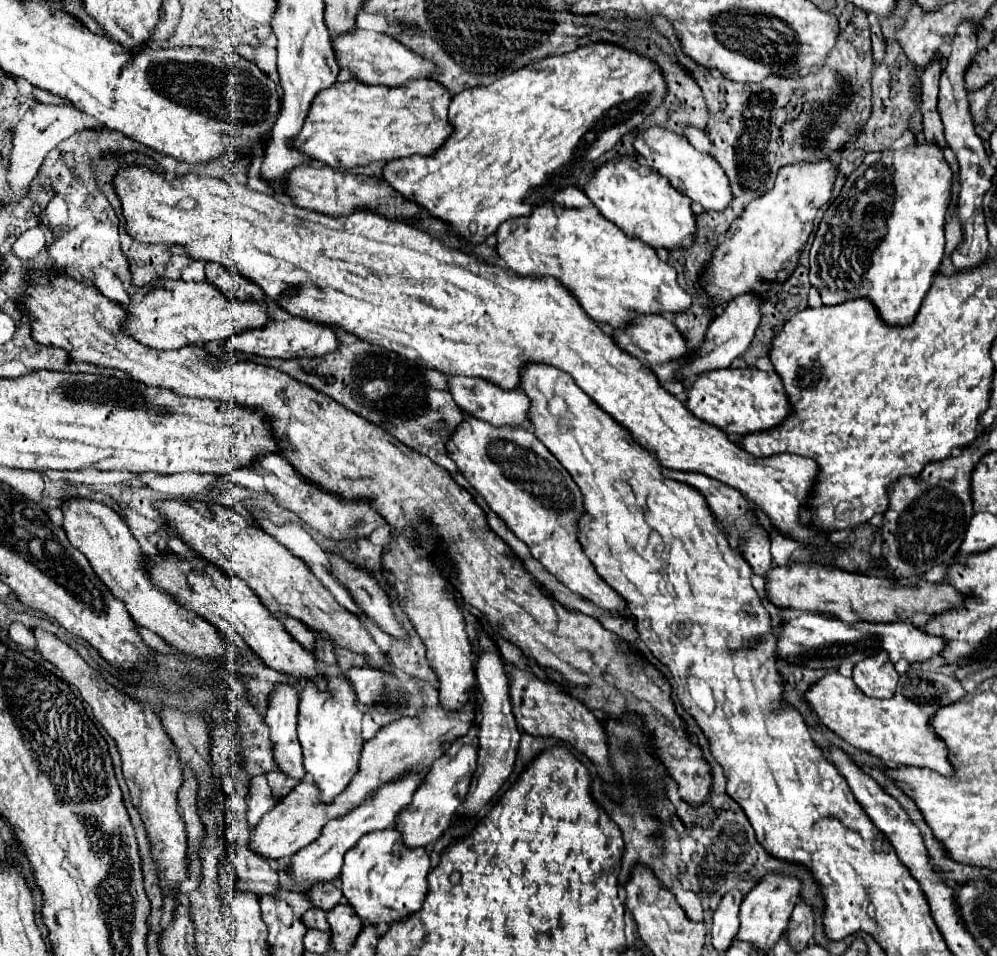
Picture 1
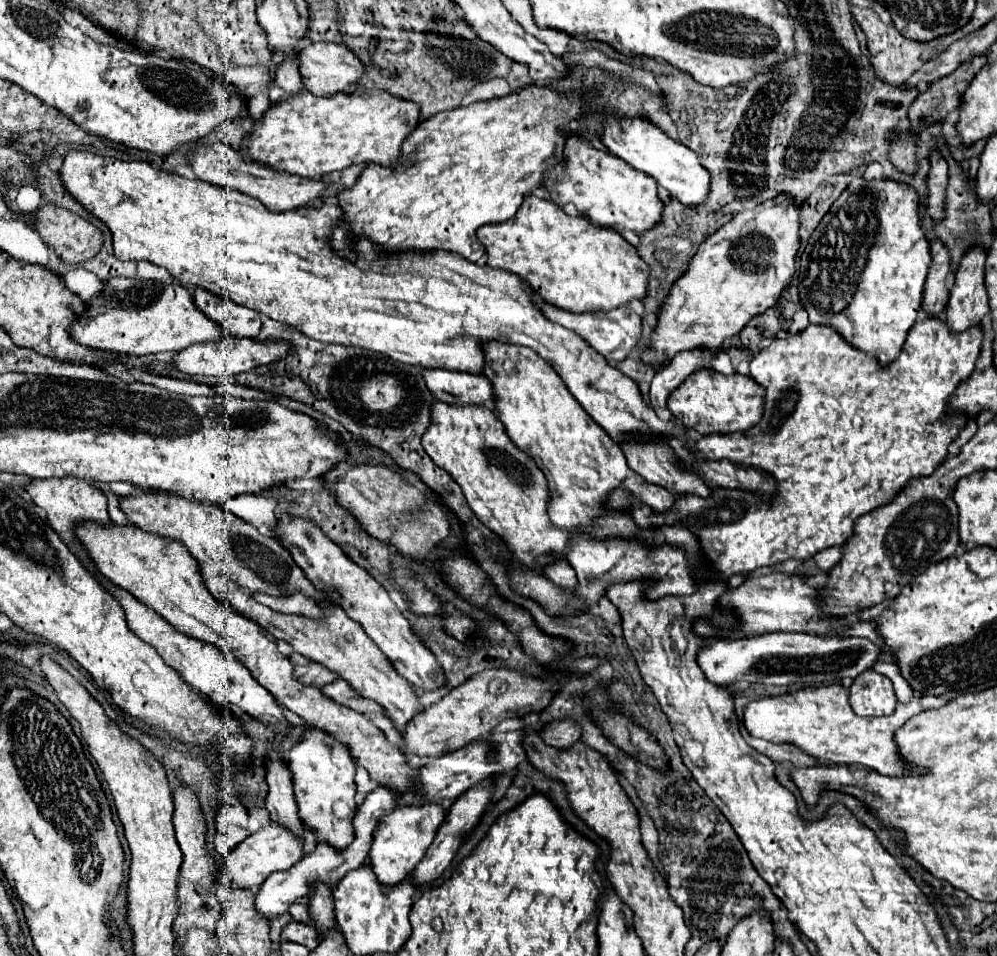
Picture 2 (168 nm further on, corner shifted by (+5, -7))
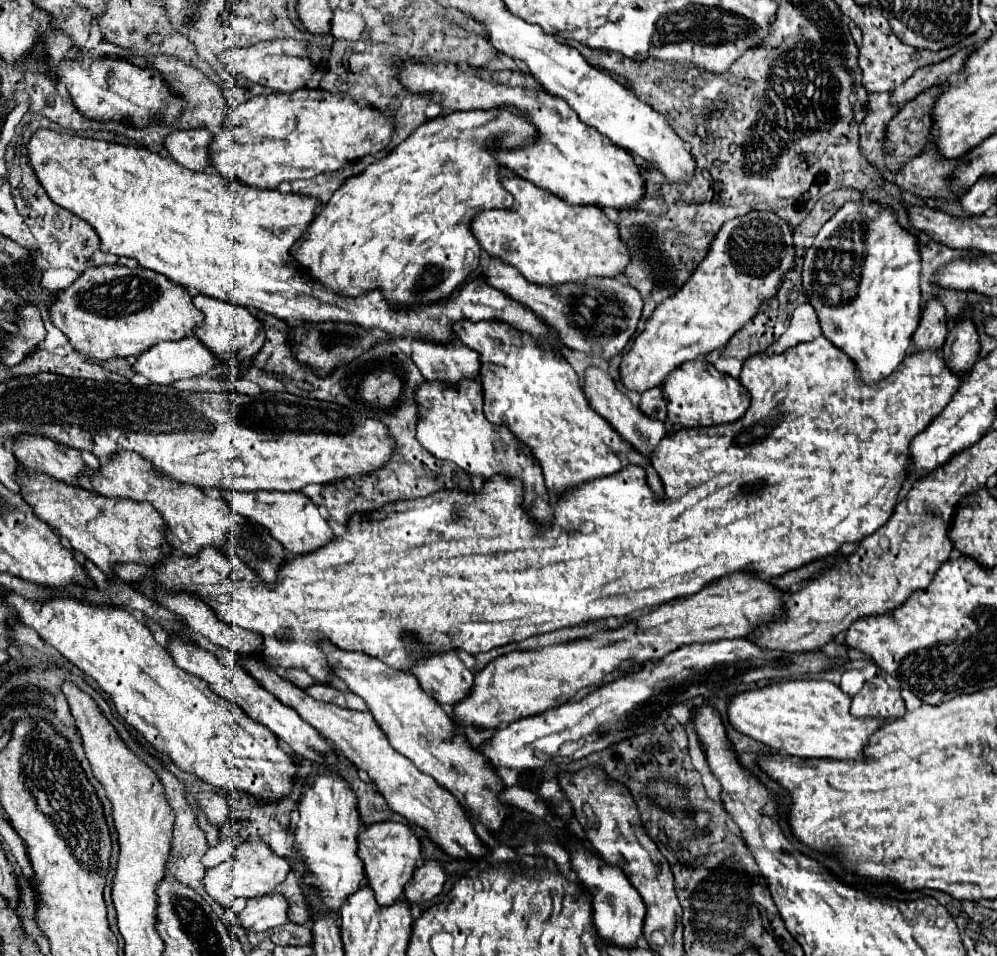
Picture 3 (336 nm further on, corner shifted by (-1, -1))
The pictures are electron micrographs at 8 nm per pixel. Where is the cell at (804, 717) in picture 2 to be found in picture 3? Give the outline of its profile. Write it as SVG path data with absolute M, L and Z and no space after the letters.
M791 679L733 695L727 719L735 731L799 759L863 759L863 747L881 721L857 719L849 713L849 705L851 697L829 681Z

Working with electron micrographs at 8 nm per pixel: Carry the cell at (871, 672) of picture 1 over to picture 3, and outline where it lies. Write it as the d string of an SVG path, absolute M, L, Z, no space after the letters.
M873 677L853 697L851 713L855 717L899 719L905 715L905 703L897 687L891 687L885 677Z

